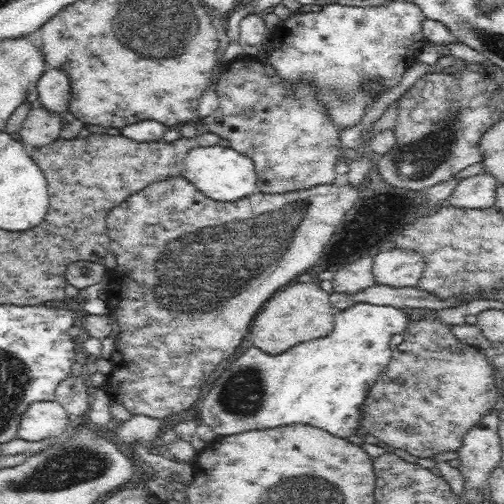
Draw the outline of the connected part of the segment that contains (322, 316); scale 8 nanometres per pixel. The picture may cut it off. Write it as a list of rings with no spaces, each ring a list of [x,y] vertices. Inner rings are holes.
[[[317,278],[312,282],[286,285],[284,290],[279,289],[263,304],[254,317],[254,324],[250,326],[248,336],[250,336],[252,344],[262,351],[273,355],[282,354],[298,343],[328,336],[335,325],[335,313],[336,310],[330,302],[329,294],[320,287]]]

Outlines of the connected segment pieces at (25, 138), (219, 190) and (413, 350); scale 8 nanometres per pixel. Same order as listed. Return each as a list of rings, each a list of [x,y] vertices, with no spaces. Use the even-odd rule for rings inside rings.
[[[45,108],[32,109],[22,124],[18,135],[21,144],[35,148],[51,145],[60,136],[62,130],[61,114],[49,112]]]
[[[216,144],[194,148],[188,152],[186,159],[182,162],[182,167],[182,174],[188,182],[196,185],[206,197],[220,202],[234,202],[258,192],[254,162],[231,147],[224,148]]]
[[[426,317],[408,323],[403,342],[391,345],[390,363],[366,395],[361,410],[361,434],[375,436],[384,445],[407,450],[417,458],[431,458],[434,454],[457,451],[465,434],[494,408],[499,389],[494,377],[495,367],[487,362],[477,347],[462,342],[452,333],[450,325],[440,319]]]

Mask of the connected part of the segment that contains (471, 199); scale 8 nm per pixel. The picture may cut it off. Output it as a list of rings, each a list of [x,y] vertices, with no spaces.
[[[486,171],[460,179],[445,204],[466,209],[492,206],[497,185],[496,177]]]

